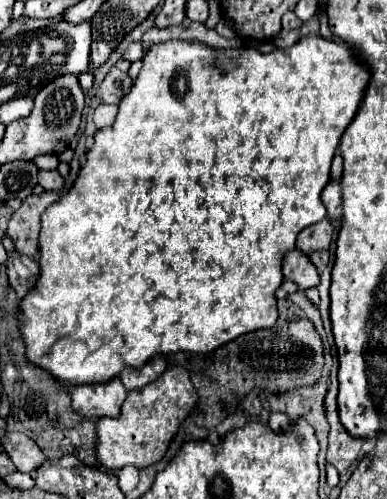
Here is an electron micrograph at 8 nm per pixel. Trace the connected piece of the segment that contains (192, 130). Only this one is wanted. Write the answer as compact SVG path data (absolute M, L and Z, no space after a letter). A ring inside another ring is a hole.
M308 34L294 46L268 54L260 54L252 48L214 52L200 42L172 40L152 46L152 50L142 58L142 64L144 66L136 78L136 84L120 102L116 122L110 128L96 132L94 146L86 152L86 164L80 168L74 184L42 214L38 242L40 276L34 288L28 290L28 294L18 302L22 316L20 334L26 344L28 362L46 370L64 390L68 390L70 384L106 384L120 376L120 370L126 366L136 368L156 354L182 351L206 354L242 334L272 328L276 324L278 308L274 292L284 280L282 258L294 248L300 230L326 218L320 192L330 180L334 150L338 148L340 136L360 106L364 86L368 86L370 76L348 44L324 40L318 34ZM212 60L218 60L218 66L212 66Z

